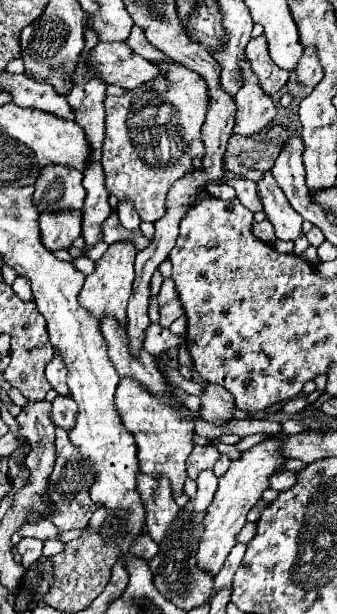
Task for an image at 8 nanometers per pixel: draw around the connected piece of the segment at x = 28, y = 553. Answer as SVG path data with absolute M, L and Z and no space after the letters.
M23 538L19 544L17 544L17 550L19 550L19 554L23 556L23 566L25 566L25 570L29 570L41 556L43 556L43 542L39 542L39 540L33 540L33 538Z

